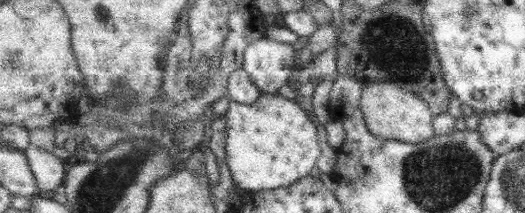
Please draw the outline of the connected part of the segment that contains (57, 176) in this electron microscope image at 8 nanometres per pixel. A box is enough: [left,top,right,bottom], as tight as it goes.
[25,144,69,190]

